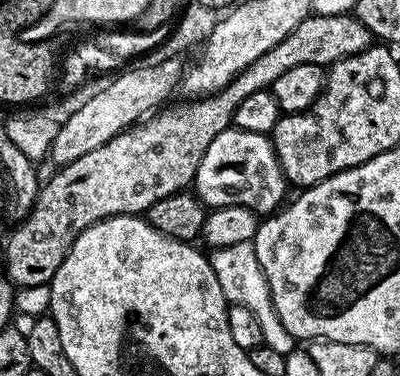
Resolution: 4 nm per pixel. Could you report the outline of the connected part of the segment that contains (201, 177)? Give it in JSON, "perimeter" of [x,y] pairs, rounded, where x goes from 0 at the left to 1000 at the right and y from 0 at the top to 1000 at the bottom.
{"perimeter":[[[585,332],[565,338],[553,354],[543,354],[543,364],[533,364],[523,396],[513,396],[513,418],[503,418],[503,439],[493,439],[493,460],[483,479],[485,516],[508,537],[510,551],[620,551],[650,577],[700,559],[703,543],[720,527],[718,505],[723,489],[708,468],[698,420],[688,412],[688,383],[668,359],[623,354]]]}

